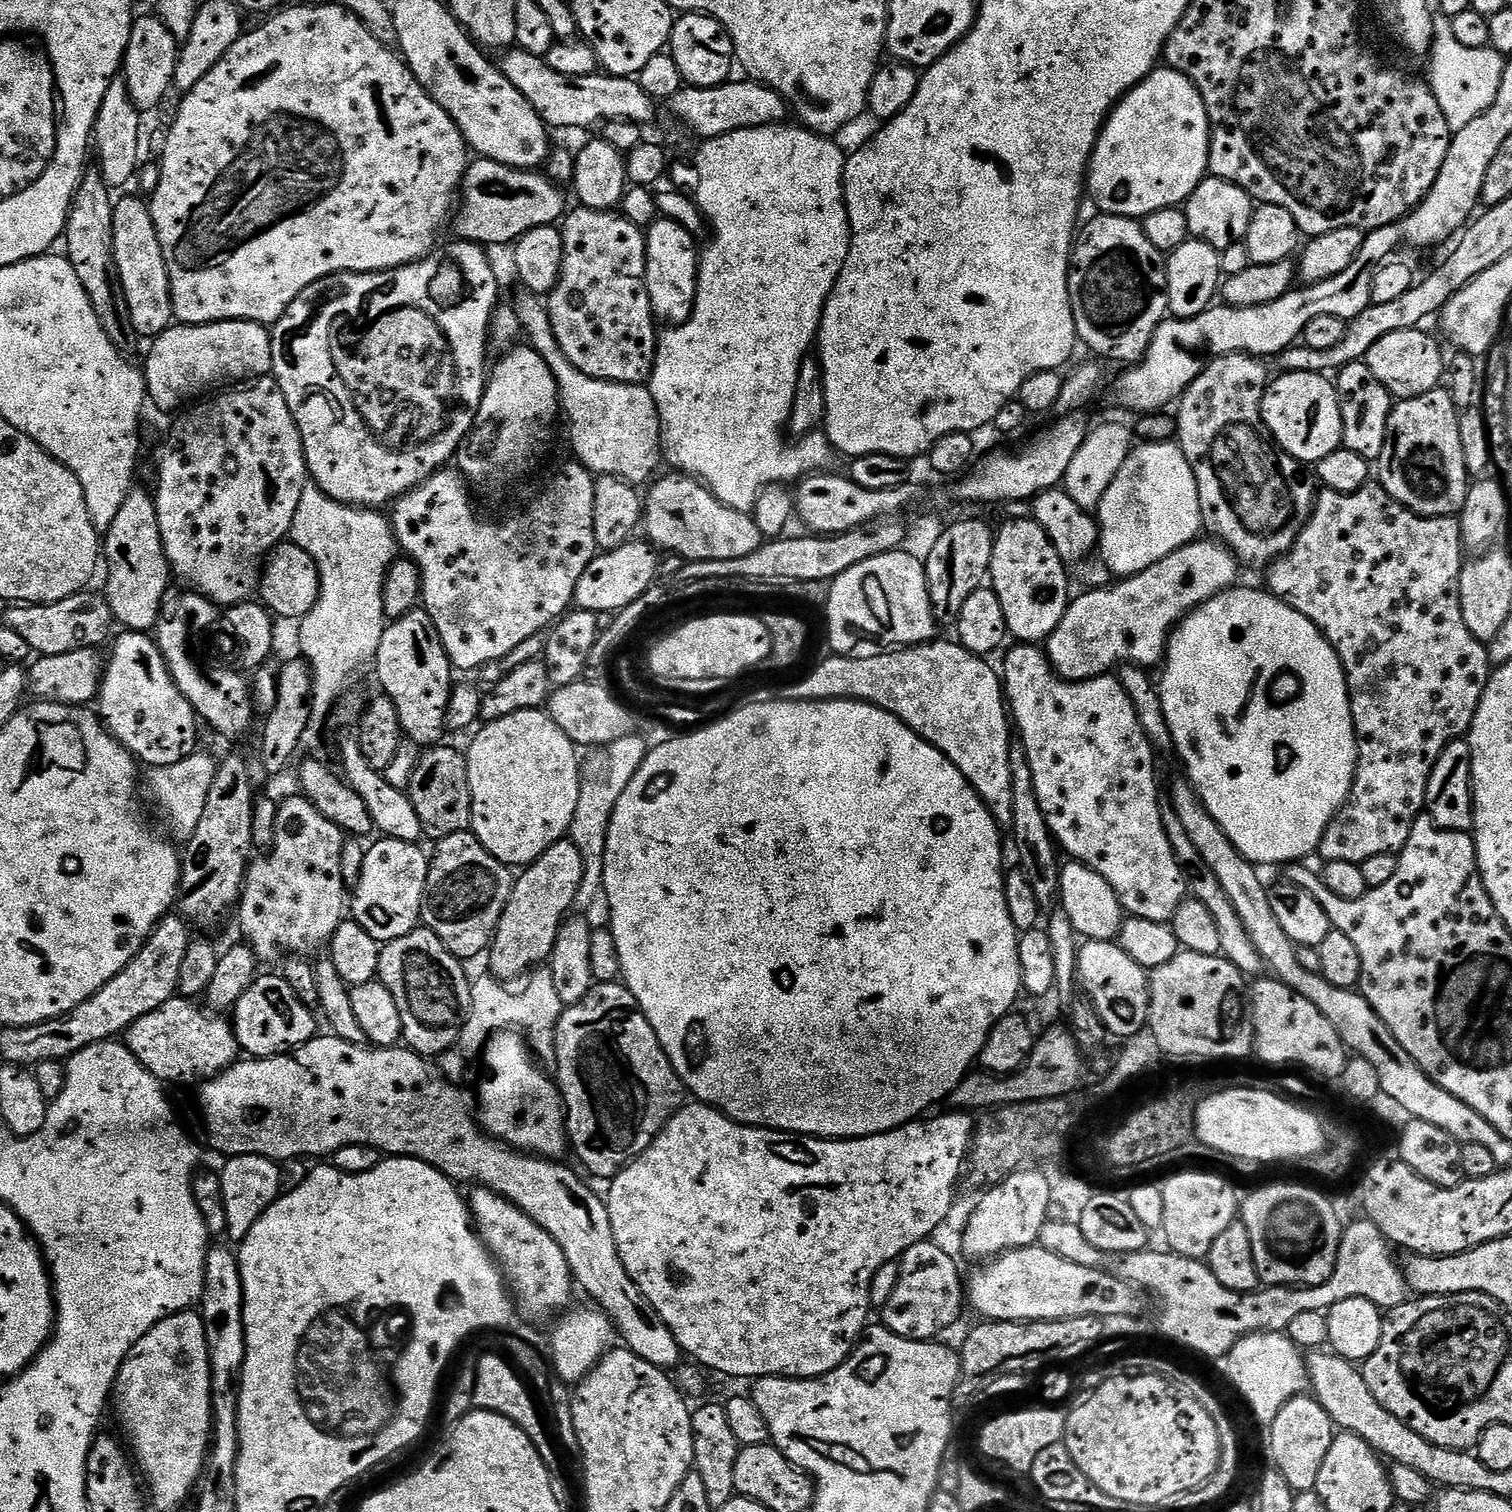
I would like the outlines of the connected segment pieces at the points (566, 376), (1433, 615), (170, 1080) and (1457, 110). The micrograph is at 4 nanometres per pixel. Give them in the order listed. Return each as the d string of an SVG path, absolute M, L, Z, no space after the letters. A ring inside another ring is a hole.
M524 294L514 307L527 343L550 366L560 387L560 407L568 415L568 440L577 461L589 472L601 476L617 476L633 486L653 479L656 463L661 463L660 419L652 392L643 384L619 384L595 380L562 354L550 326L547 307L537 297ZM652 476L652 477L651 477Z
M1369 482L1350 494L1321 491L1312 506L1312 515L1304 523L1294 546L1267 565L1267 591L1278 597L1286 606L1298 610L1298 614L1310 618L1310 622L1314 622L1316 629L1332 643L1333 650L1342 662L1348 683L1350 710L1356 727L1356 777L1348 801L1336 811L1330 826L1326 826L1322 834L1318 849L1321 861L1354 862L1359 865L1366 862L1366 858L1374 858L1374 854L1398 854L1406 846L1414 822L1425 811L1426 786L1442 750L1446 750L1451 740L1461 739L1472 727L1478 702L1488 684L1490 665L1487 647L1481 640L1474 638L1470 630L1466 630L1466 618L1462 618L1460 570L1465 563L1466 549L1464 541L1460 539L1460 522L1456 516L1419 516L1417 512L1411 512L1405 504L1399 504L1380 483Z
M180 999L167 1000L158 1006L158 1010L150 1010L150 1014L138 1018L138 1022L123 1033L122 1040L128 1045L130 1054L134 1054L134 1058L138 1058L138 1062L142 1062L142 1066L146 1066L146 1070L150 1070L150 1074L157 1076L165 1085L199 1086L237 1063L242 1049L227 1015Z
M1433 15L1432 18L1432 69L1426 73L1426 79L1432 86L1434 98L1438 98L1438 106L1442 106L1442 114L1446 114L1446 122L1452 133L1462 130L1462 126L1470 126L1474 118L1478 118L1498 98L1498 86L1502 86L1502 74L1506 57L1496 52L1491 46L1475 48L1462 46L1458 38L1454 38L1452 17Z

